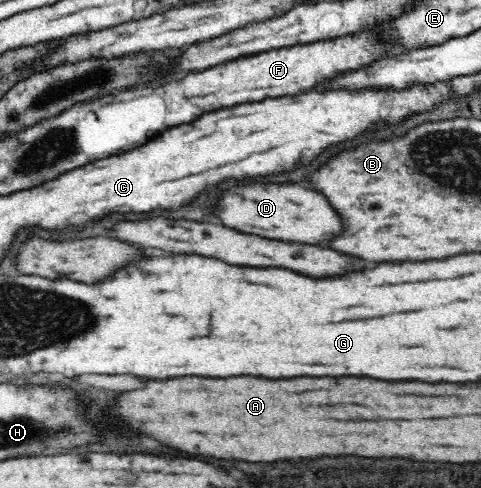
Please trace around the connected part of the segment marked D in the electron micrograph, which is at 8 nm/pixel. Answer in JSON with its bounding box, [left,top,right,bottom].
[217,184,343,244]

